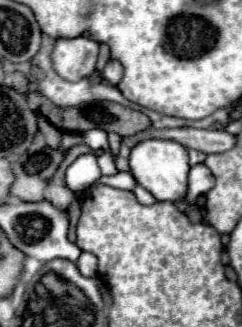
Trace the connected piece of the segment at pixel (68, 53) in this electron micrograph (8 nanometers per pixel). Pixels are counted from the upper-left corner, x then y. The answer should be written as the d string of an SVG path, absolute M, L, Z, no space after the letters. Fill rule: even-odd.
M83 36L71 40L57 38L53 50L53 66L61 78L71 82L89 78L95 72L97 58L99 58L99 44L95 40Z

